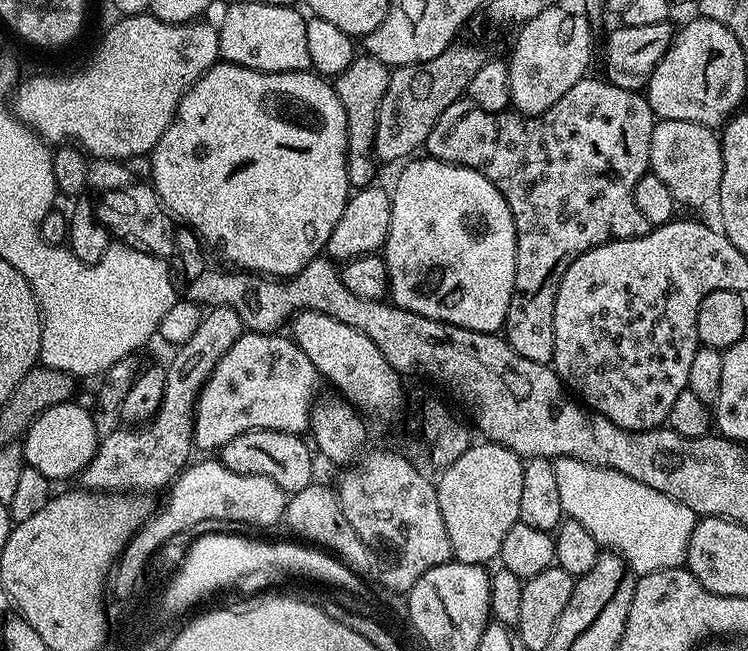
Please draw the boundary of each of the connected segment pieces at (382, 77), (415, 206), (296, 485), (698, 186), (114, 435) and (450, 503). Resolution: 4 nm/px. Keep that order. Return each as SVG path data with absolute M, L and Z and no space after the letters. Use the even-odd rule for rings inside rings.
M360 54L334 80L336 93L342 102L342 110L346 110L346 126L348 127L348 183L356 190L367 188L375 181L372 180L376 176L376 166L378 167L378 159L375 154L375 126L379 107L382 105L383 95L387 92L389 75L389 65L384 64L381 60L376 60L373 56Z
M412 158L403 165L400 177L396 180L396 189L391 189L392 217L390 218L390 230L382 249L384 268L388 272L388 292L390 300L395 307L405 308L414 314L422 314L426 318L441 320L454 326L462 326L466 330L475 332L499 333L506 322L506 314L510 310L510 298L514 294L514 274L516 273L516 227L510 206L506 198L478 170L470 170L461 164L448 164L445 160Z
M254 430L226 442L219 449L218 458L229 468L238 472L253 472L259 476L270 478L278 482L278 486L285 494L302 490L313 483L312 452L309 441L303 435L294 432L275 432L274 430Z
M682 119L657 121L651 134L649 169L666 183L679 205L702 206L717 197L723 176L723 154L717 133Z
M209 307L204 312L198 330L194 330L190 342L179 345L175 349L176 357L170 362L167 361L166 390L162 394L162 400L156 410L156 415L143 426L120 426L124 428L114 429L105 440L103 437L97 443L94 458L80 473L79 483L84 483L81 485L87 491L101 494L144 494L140 492L152 492L155 488L167 489L172 481L184 471L190 460L188 455L194 452L192 418L196 398L200 394L200 387L208 380L209 373L218 364L222 354L226 354L226 350L230 350L230 346L234 346L234 342L238 342L238 338L244 335L245 331L242 318L238 318L238 314L233 308Z
M473 442L469 444L468 449L454 463L439 473L440 480L435 481L436 493L438 494L438 510L442 510L442 522L446 522L446 534L450 538L453 557L461 564L482 564L487 565L488 560L495 561L502 550L502 541L510 531L510 526L514 526L520 519L520 507L522 506L522 474L524 473L524 460L514 451L513 448L507 448L501 444L491 442Z

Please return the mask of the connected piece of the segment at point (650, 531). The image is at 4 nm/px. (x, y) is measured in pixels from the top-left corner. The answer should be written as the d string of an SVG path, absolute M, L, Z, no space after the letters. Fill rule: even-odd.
M562 456L555 461L558 474L558 494L562 494L562 510L569 520L576 520L596 539L601 549L611 550L628 565L633 573L657 572L667 568L679 568L687 561L688 547L692 541L692 531L698 519L690 506L682 506L674 498L646 486L642 482L634 482L621 472L612 468L595 468L572 456Z

